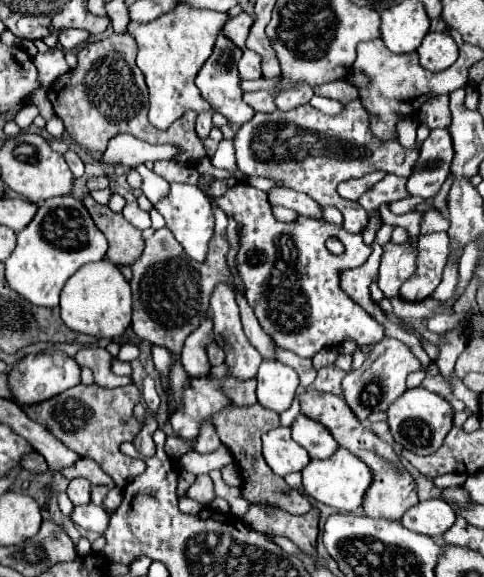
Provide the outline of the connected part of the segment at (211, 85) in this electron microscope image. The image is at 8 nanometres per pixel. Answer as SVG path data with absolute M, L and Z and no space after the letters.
M222 33L216 41L214 53L210 55L210 59L204 63L204 67L200 69L198 77L196 77L196 85L202 91L202 97L212 105L214 111L222 113L228 123L232 127L240 127L242 123L250 121L254 117L254 109L250 109L250 105L246 105L242 101L242 91L240 91L240 77L238 77L238 59L242 57L242 49L238 49L234 43L230 43Z

